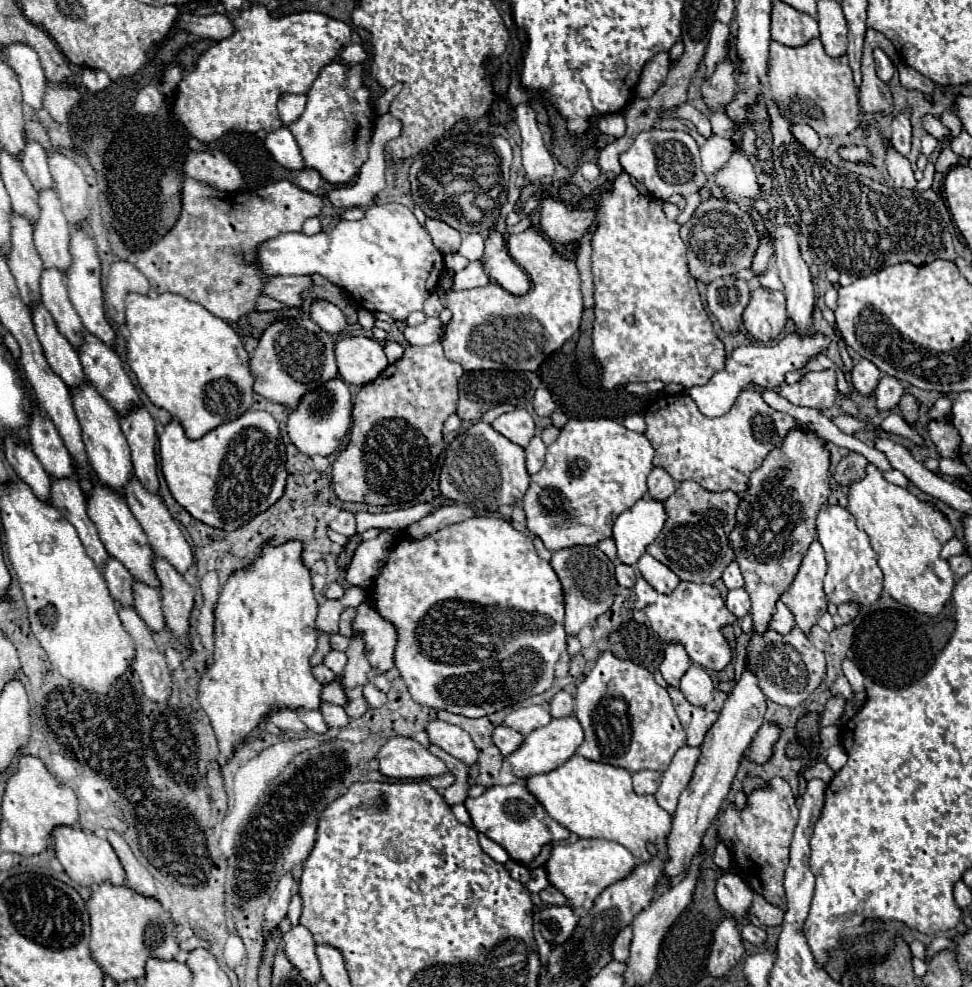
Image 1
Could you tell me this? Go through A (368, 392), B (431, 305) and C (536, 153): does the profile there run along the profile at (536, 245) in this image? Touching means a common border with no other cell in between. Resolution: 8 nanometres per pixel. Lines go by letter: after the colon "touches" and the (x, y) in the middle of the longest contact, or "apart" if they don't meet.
A: touches (449, 358)
B: touches (443, 301)
C: apart

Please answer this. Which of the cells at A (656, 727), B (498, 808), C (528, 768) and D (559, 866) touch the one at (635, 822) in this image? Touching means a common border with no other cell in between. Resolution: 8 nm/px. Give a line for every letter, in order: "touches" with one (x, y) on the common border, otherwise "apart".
A: touches (604, 762)
B: touches (545, 808)
C: touches (550, 770)
D: touches (615, 842)

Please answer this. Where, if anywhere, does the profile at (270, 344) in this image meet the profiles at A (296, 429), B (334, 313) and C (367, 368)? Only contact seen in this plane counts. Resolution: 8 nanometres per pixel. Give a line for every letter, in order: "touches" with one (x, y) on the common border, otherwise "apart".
A: touches (312, 390)
B: touches (319, 326)
C: touches (335, 357)

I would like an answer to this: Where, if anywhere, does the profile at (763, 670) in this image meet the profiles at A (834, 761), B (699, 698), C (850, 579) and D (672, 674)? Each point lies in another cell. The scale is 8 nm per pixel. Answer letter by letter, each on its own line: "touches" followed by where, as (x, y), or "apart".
A: apart
B: apart
C: apart
D: apart

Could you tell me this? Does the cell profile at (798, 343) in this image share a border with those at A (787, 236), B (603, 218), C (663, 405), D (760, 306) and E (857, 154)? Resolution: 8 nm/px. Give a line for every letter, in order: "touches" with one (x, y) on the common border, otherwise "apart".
A: touches (803, 333)
B: touches (710, 378)
C: touches (722, 414)
D: touches (766, 343)
E: apart

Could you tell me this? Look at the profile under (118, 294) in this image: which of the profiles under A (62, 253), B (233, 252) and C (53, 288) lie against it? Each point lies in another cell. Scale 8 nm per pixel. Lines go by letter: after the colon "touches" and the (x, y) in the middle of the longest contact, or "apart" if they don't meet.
A: apart
B: touches (141, 272)
C: apart

